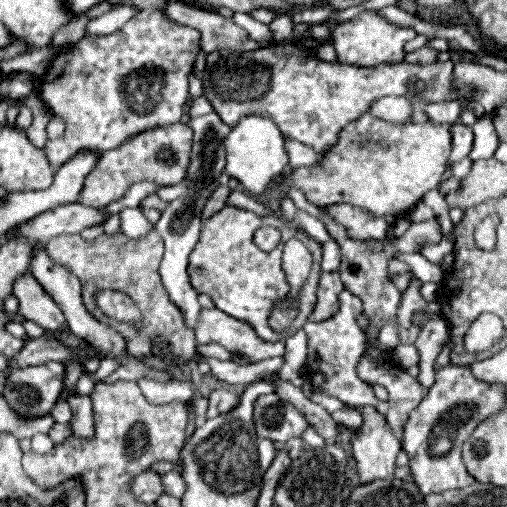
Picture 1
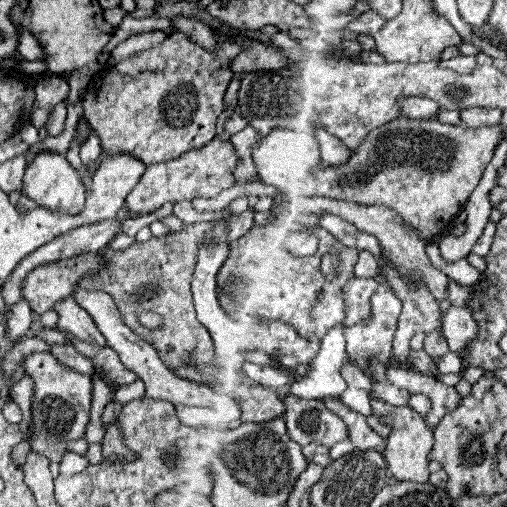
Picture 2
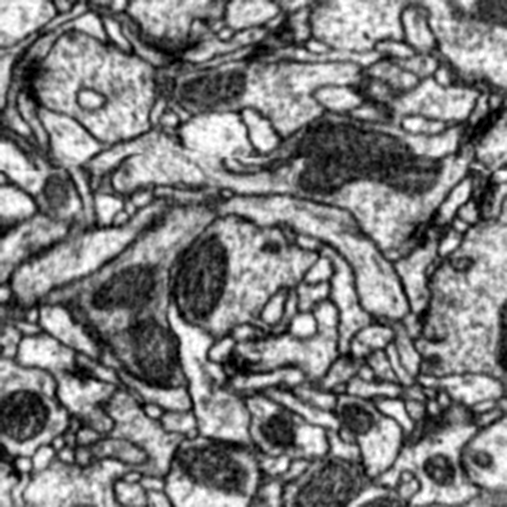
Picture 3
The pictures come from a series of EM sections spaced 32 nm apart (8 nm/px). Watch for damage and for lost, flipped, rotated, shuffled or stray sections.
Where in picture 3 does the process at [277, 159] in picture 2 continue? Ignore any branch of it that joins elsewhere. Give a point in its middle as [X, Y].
[220, 138]

